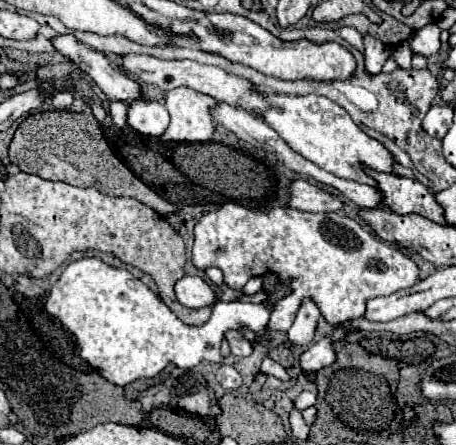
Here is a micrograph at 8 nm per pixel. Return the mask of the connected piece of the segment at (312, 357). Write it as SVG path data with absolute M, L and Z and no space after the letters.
M335 325L333 333L329 337L323 337L319 343L315 343L313 347L309 347L301 357L299 357L299 365L303 371L319 371L327 365L331 365L335 361L335 351L333 351L333 341L341 339L345 335L345 331Z

